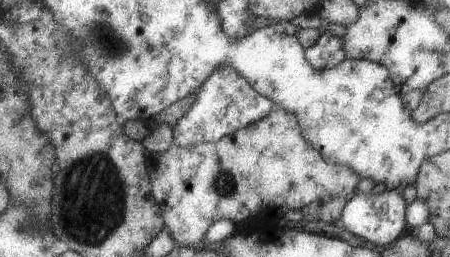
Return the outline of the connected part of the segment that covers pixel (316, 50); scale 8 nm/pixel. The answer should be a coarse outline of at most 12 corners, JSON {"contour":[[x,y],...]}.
{"contour":[[324,25],[305,59],[315,69],[338,65],[345,58],[343,40]]}

